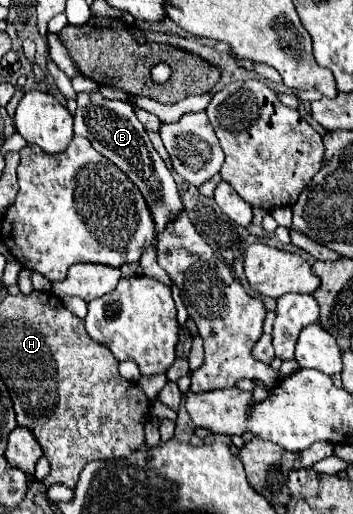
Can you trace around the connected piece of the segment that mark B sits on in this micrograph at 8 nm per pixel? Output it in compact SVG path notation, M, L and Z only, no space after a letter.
M99 90L77 94L75 134L87 138L99 154L111 160L117 168L121 168L129 176L129 180L139 188L153 216L155 234L161 234L167 224L179 216L179 212L183 210L183 202L177 192L177 184L163 158L153 148L143 124L137 120L133 108L127 102L107 100L101 96Z

